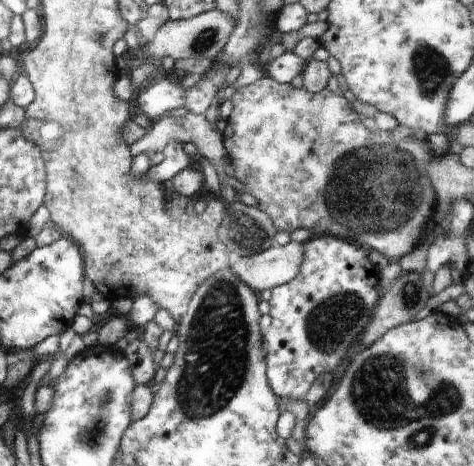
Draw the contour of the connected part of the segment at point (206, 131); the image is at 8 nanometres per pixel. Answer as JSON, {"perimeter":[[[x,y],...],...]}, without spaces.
{"perimeter":[[[189,112],[188,115],[177,117],[177,119],[175,119],[175,117],[169,117],[168,115],[163,118],[164,119],[161,118],[152,121],[152,125],[147,129],[146,134],[143,137],[140,137],[134,144],[131,144],[131,155],[135,155],[135,157],[139,154],[152,156],[158,151],[163,151],[171,138],[177,138],[181,141],[191,139],[195,142],[195,147],[201,155],[205,156],[214,165],[220,183],[223,183],[224,179],[227,177],[224,172],[225,168],[222,167],[224,159],[227,158],[226,149],[222,143],[221,134],[211,128],[211,123],[205,118],[205,114],[199,115]]]}

